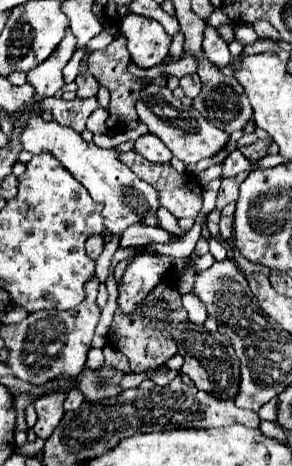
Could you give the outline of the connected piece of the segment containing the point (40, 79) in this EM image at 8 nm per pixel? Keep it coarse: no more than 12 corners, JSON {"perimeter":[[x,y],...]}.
{"perimeter":[[70,29],[54,55],[28,71],[38,97],[64,85],[62,69],[76,51]]}

